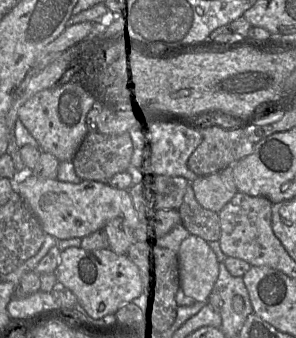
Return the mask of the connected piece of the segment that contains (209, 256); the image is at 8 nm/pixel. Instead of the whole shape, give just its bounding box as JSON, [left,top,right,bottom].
[181,235,219,298]

